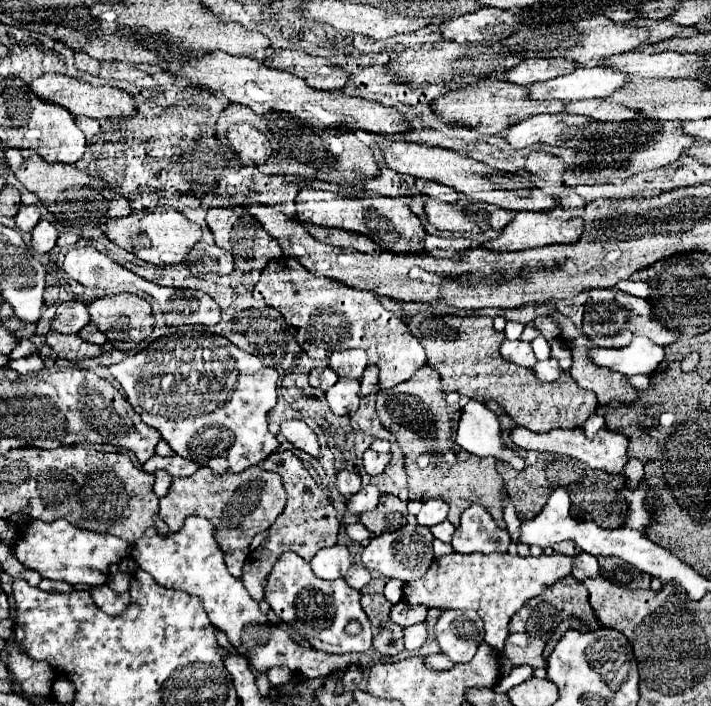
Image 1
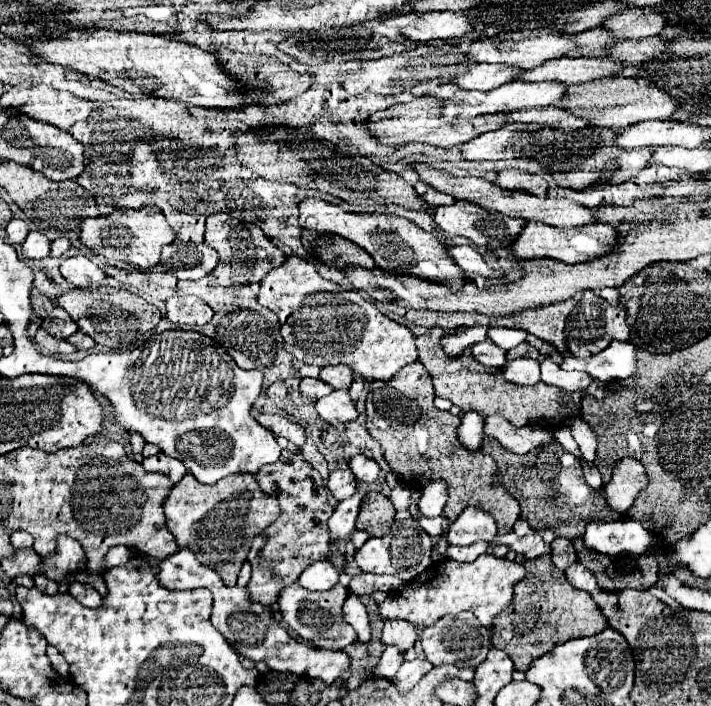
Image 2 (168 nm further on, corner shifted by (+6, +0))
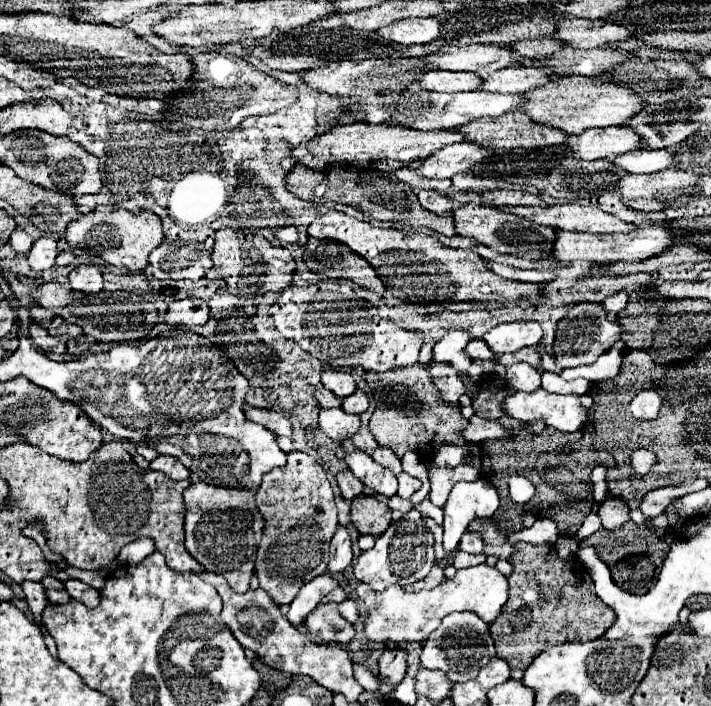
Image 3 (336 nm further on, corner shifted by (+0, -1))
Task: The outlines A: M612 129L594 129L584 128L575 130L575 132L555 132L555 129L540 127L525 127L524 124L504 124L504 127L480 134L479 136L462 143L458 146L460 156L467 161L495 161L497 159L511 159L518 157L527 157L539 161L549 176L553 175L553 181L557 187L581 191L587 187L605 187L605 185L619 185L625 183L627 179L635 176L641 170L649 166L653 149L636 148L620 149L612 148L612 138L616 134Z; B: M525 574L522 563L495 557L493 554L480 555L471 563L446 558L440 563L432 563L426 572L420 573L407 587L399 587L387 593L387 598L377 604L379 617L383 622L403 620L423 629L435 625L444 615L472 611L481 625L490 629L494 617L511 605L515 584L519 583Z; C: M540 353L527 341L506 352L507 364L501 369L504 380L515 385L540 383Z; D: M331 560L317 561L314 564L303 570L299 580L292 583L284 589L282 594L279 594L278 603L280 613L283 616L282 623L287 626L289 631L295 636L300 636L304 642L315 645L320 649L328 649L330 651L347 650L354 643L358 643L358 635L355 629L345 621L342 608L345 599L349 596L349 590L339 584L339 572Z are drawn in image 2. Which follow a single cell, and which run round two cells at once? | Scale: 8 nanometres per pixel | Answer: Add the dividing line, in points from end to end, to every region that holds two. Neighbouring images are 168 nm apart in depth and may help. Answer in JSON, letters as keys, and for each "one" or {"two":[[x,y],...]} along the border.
{"A":"one","B":"one","C":{"two":[[539,359],[523,356],[508,360]]},"D":{"two":[[297,582],[310,591],[322,591],[338,584]]}}

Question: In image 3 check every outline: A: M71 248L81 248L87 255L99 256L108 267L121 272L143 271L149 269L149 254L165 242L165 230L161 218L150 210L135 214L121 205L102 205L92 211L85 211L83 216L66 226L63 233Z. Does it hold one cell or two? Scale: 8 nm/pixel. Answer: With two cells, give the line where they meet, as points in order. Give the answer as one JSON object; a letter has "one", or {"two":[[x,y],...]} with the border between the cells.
{"A":"one"}

